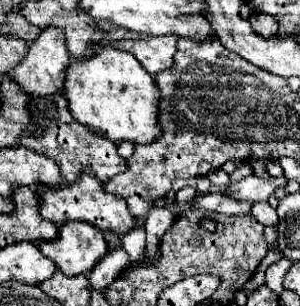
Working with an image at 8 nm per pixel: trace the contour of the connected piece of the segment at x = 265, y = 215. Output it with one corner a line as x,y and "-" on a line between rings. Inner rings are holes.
255,202
251,214
265,226
277,226
277,212
269,206
269,202

